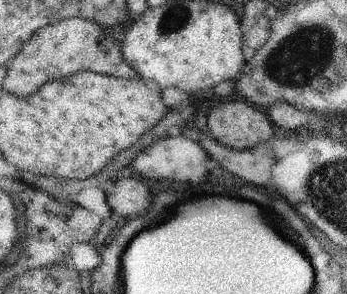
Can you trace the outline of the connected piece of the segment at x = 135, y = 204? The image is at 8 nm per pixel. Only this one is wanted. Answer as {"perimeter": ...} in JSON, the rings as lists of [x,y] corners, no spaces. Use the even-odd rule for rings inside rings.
{"perimeter":[[[138,176],[118,179],[109,190],[108,204],[113,212],[123,217],[143,215],[151,205],[151,191]]]}

